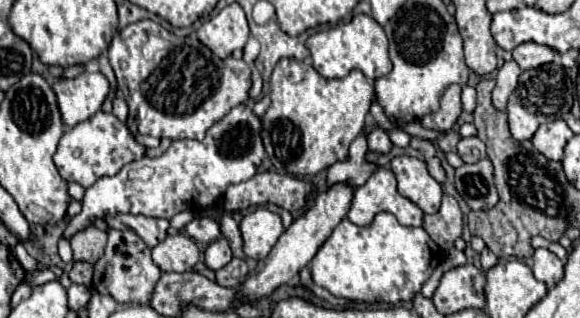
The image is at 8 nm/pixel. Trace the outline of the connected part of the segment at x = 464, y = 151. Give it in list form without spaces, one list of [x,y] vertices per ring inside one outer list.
[[[462,138],[458,142],[458,154],[466,164],[474,164],[486,158],[486,144],[480,138]]]

